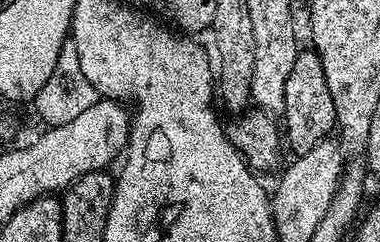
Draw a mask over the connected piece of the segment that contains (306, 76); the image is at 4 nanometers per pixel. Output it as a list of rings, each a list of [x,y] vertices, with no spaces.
[[[303,48],[296,55],[296,63],[292,63],[292,71],[288,74],[284,89],[285,109],[283,111],[284,137],[287,148],[293,156],[308,154],[313,147],[327,140],[335,130],[335,107],[332,95],[329,94],[328,83],[324,76],[324,67],[320,63],[320,55],[313,48]]]

